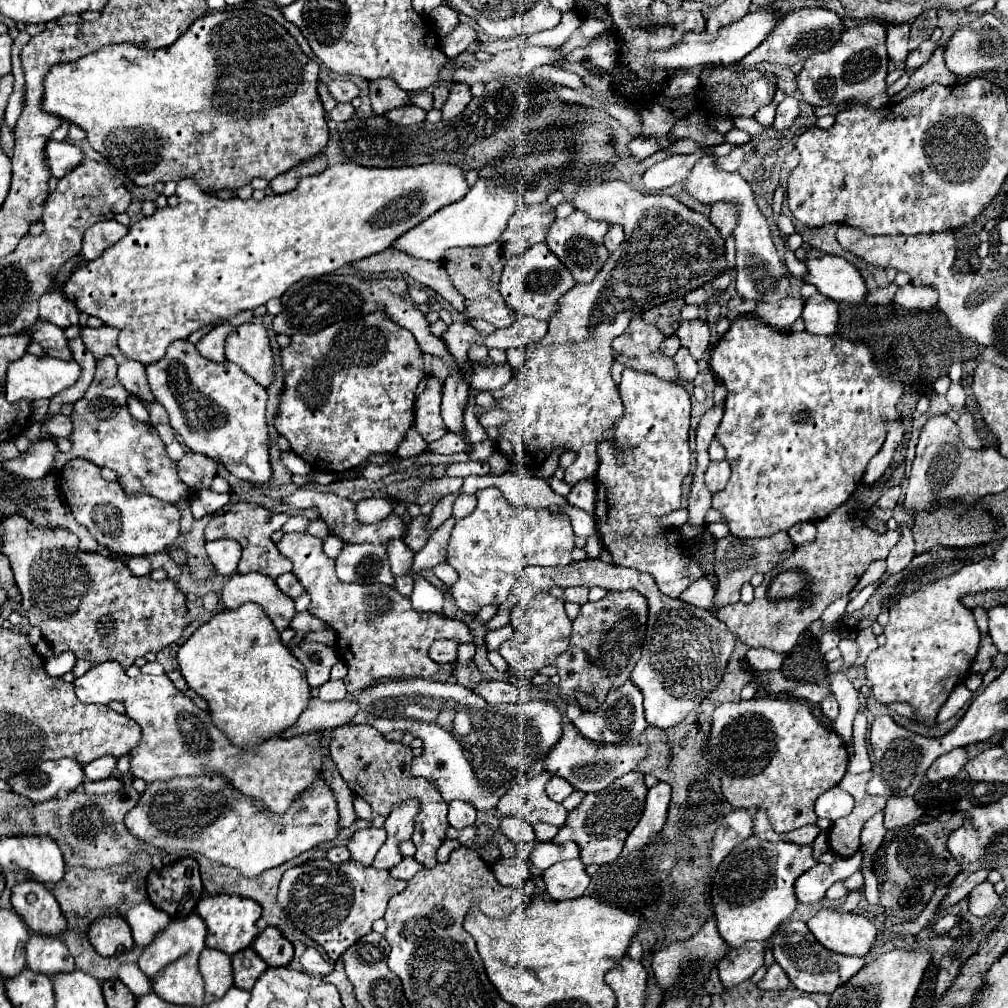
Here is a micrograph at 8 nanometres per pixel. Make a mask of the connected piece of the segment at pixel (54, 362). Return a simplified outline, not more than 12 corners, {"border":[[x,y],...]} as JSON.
{"border":[[26,354],[8,366],[6,398],[52,398],[80,378],[76,360]]}

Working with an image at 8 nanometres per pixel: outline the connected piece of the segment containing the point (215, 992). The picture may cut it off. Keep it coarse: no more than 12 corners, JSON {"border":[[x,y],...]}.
{"border":[[200,954],[206,982],[204,1006],[222,998],[234,984],[230,956]]}

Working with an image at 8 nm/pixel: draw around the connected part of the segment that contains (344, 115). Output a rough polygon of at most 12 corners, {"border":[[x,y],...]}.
{"border":[[336,104],[328,116],[348,120],[354,114],[352,104]]}

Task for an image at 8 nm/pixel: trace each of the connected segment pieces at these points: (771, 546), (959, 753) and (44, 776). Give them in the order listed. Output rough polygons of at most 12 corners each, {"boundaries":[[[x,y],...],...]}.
{"boundaries":[[[786,532],[716,542],[716,610],[740,600],[740,586],[792,556]],[[964,746],[942,754],[928,768],[928,782],[954,778],[968,762]],[[42,762],[10,778],[14,794],[44,802],[76,790],[82,766]]]}

